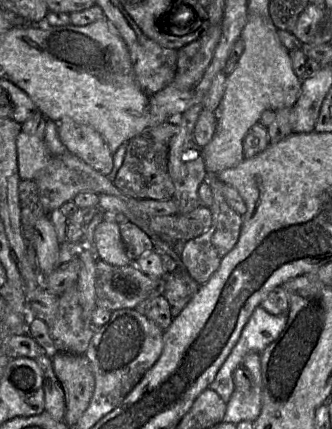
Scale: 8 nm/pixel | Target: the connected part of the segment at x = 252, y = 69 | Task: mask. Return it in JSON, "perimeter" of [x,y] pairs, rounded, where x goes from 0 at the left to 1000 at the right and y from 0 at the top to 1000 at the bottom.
{"perimeter":[[[747,37],[726,77],[735,119],[708,163],[684,177],[675,217],[651,256],[654,294],[639,324],[611,343],[627,403],[699,392],[732,371],[732,324],[804,256],[880,252],[907,217],[910,186],[889,172],[873,119],[846,100],[837,68],[813,40]]]}

